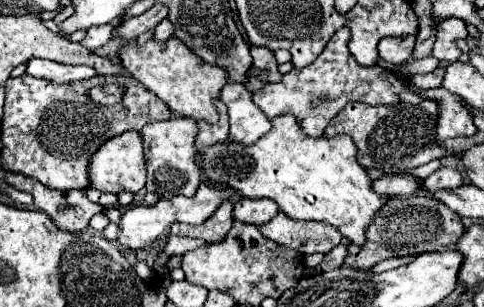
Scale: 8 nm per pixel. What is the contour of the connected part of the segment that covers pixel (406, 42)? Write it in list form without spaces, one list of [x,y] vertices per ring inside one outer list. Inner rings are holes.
[[[398,36],[398,38],[382,38],[378,44],[380,56],[390,64],[402,64],[412,58],[416,36]]]

